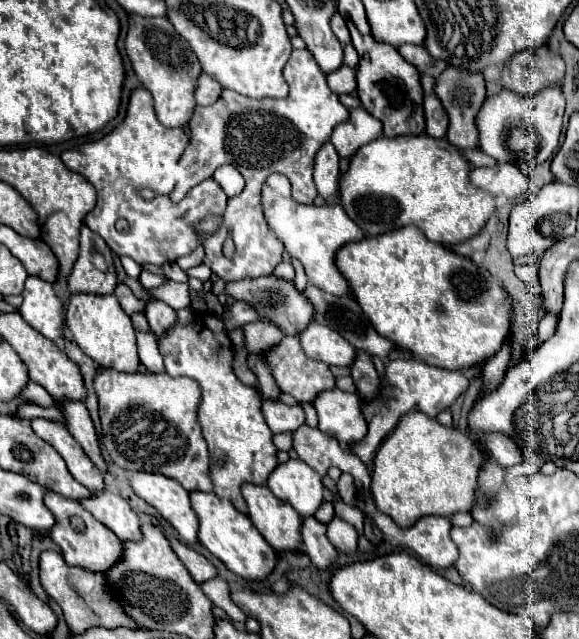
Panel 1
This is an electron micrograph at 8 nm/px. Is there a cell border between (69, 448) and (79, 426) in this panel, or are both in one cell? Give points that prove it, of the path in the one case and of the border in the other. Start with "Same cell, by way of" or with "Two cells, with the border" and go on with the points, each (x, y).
Two cells, with the border (65, 423), (66, 428), (78, 441), (78, 444), (82, 446), (88, 458), (103, 473)

